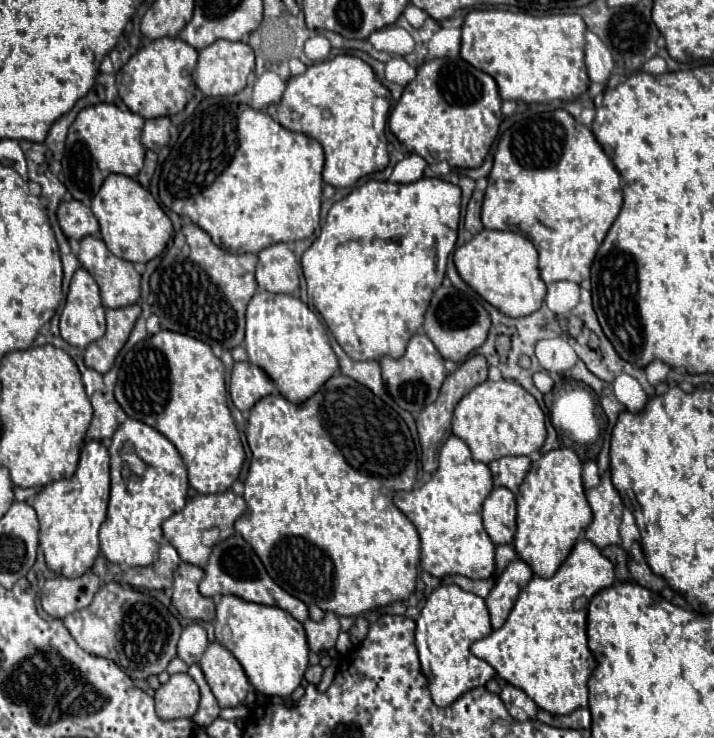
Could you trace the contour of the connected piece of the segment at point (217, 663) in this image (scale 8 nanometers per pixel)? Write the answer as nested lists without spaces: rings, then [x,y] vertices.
[[[209,643],[199,665],[221,707],[239,707],[245,701],[251,687],[249,679],[239,661],[221,643]]]

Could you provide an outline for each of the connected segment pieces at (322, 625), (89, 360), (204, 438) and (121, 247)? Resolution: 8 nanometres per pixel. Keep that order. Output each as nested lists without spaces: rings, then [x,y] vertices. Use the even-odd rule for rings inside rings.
[[[325,613],[323,621],[311,621],[307,619],[303,623],[307,633],[307,643],[313,653],[329,651],[335,647],[337,635],[339,635],[339,617],[335,613]]]
[[[135,303],[123,309],[105,309],[105,313],[107,313],[105,335],[99,341],[91,343],[85,351],[85,365],[89,369],[99,371],[101,375],[113,367],[117,353],[123,349],[137,317],[141,315],[141,305]]]
[[[159,331],[137,343],[119,369],[115,399],[123,411],[159,433],[179,451],[197,493],[223,493],[239,477],[245,451],[227,407],[225,367],[209,345],[189,335]]]
[[[109,175],[99,193],[93,197],[91,211],[101,225],[101,237],[115,257],[131,263],[147,263],[155,259],[173,235],[171,219],[163,213],[153,195],[143,189],[135,179],[125,175]]]

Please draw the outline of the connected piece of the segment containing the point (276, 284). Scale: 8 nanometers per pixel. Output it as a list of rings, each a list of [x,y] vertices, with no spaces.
[[[275,243],[259,253],[257,283],[271,293],[295,295],[299,289],[299,263],[287,243]]]

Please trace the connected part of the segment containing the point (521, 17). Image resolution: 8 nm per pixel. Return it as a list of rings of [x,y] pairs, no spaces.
[[[497,8],[487,9],[487,11],[473,9],[473,11],[469,11],[469,13],[467,13],[465,23],[463,23],[463,45],[461,45],[461,57],[463,57],[467,63],[471,63],[475,69],[485,71],[485,73],[489,73],[489,75],[495,79],[495,83],[497,83],[497,87],[499,87],[499,95],[501,95],[501,99],[523,101],[523,103],[551,103],[551,101],[555,101],[555,99],[559,99],[559,101],[575,99],[575,97],[583,95],[583,93],[589,89],[589,77],[587,77],[587,69],[584,62],[585,31],[587,31],[587,27],[585,27],[585,21],[583,21],[579,15],[574,12],[569,12],[568,9],[569,8],[562,9],[562,13],[558,13],[557,11],[559,9],[556,8],[542,14],[532,14],[522,10],[510,11],[508,9],[503,10]]]

